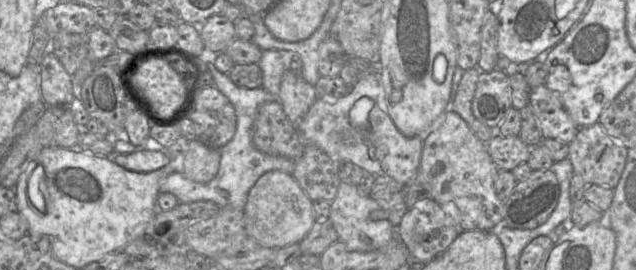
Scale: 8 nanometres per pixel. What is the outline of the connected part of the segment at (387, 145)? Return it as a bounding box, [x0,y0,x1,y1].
[298,72,423,185]

